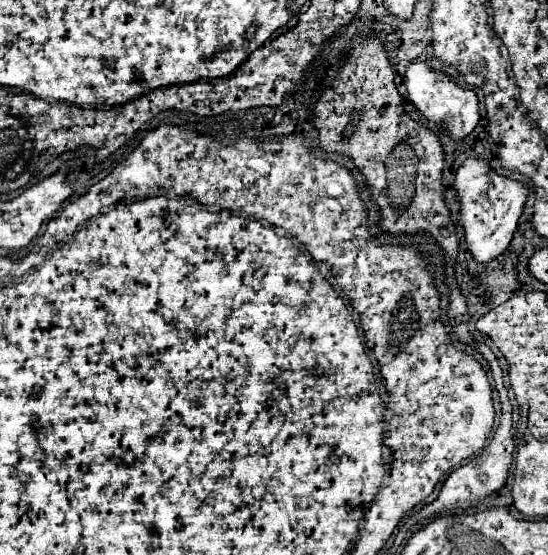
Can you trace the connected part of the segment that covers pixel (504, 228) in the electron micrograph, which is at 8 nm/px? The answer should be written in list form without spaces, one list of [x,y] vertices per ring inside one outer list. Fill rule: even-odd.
[[[468,157],[456,171],[454,189],[460,195],[462,207],[460,207],[460,223],[466,233],[468,249],[472,251],[474,259],[480,263],[492,261],[512,241],[512,235],[516,231],[518,219],[522,215],[528,187],[520,181],[508,179],[504,175],[498,175],[490,163],[482,157]]]

